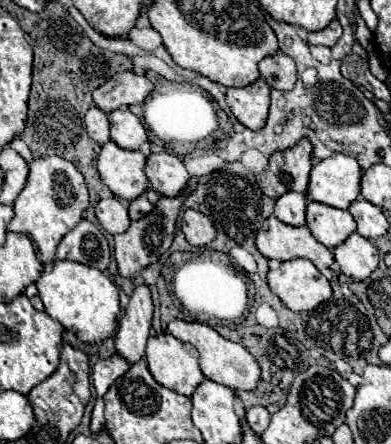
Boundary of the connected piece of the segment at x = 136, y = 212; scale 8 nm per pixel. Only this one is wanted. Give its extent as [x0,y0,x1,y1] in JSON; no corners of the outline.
[127,196,153,220]

